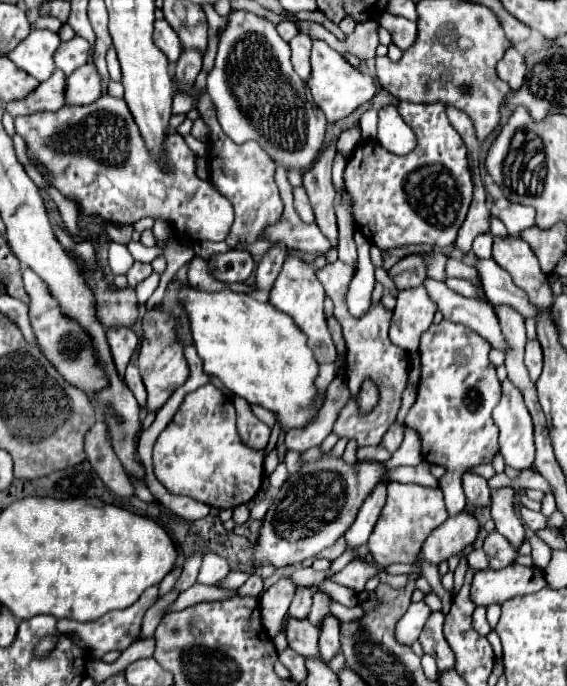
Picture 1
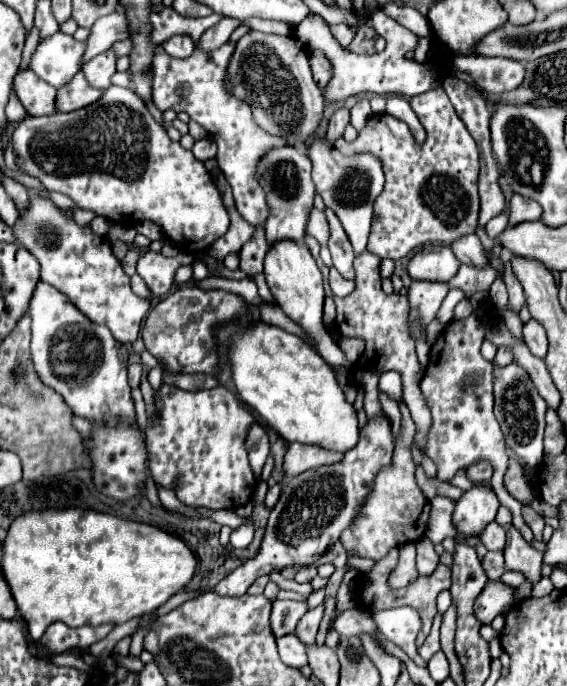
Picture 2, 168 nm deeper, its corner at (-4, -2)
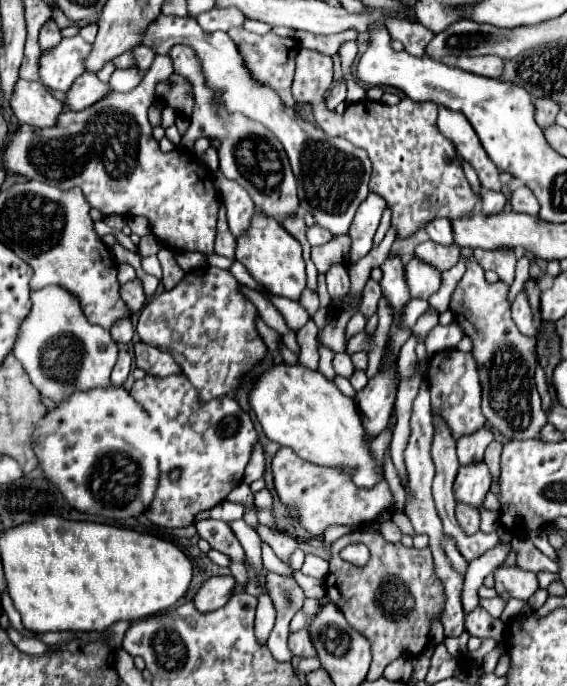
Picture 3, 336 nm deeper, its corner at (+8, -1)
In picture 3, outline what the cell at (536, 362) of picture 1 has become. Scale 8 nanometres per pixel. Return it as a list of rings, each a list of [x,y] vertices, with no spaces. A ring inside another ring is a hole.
[[[524,289],[512,301],[512,319],[524,335],[536,335],[536,327],[532,321],[532,307]]]

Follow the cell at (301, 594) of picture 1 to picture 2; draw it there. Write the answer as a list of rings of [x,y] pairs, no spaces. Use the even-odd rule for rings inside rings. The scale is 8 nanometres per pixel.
[[[324,604],[316,606],[316,608],[310,608],[298,622],[296,626],[296,636],[304,642],[304,644],[312,644],[316,640],[316,632],[318,632],[318,626],[320,626],[320,620],[324,616]]]

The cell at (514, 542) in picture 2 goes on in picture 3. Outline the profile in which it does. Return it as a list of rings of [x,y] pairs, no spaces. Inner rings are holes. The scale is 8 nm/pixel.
[[[514,565],[498,567],[494,573],[494,579],[496,579],[496,593],[504,601],[508,601],[508,599],[528,601],[538,589],[536,575],[532,575],[528,571],[516,571]]]

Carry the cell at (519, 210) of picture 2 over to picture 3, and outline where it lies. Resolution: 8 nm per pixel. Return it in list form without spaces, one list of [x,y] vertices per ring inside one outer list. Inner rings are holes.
[[[520,187],[512,193],[512,209],[516,213],[528,213],[528,215],[538,215],[540,211],[540,205],[538,205],[538,199],[534,197],[534,193],[528,189],[528,187]]]

